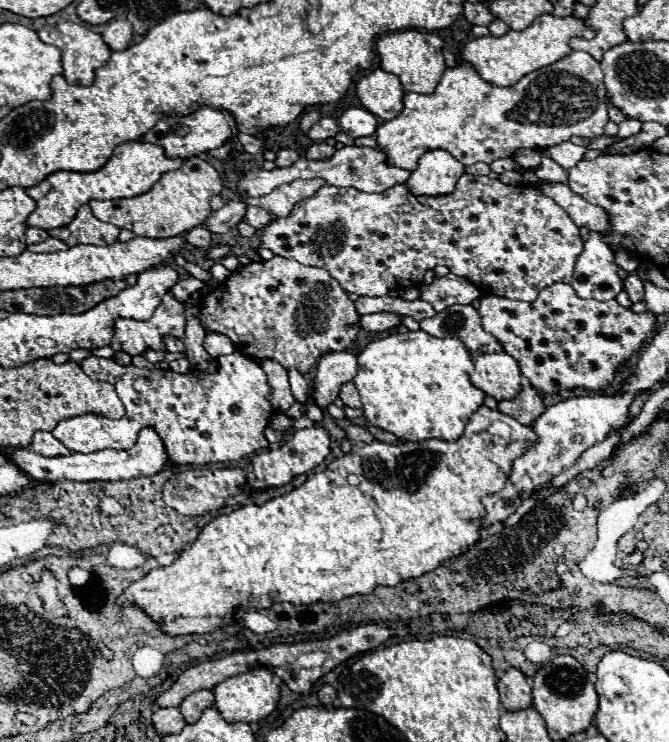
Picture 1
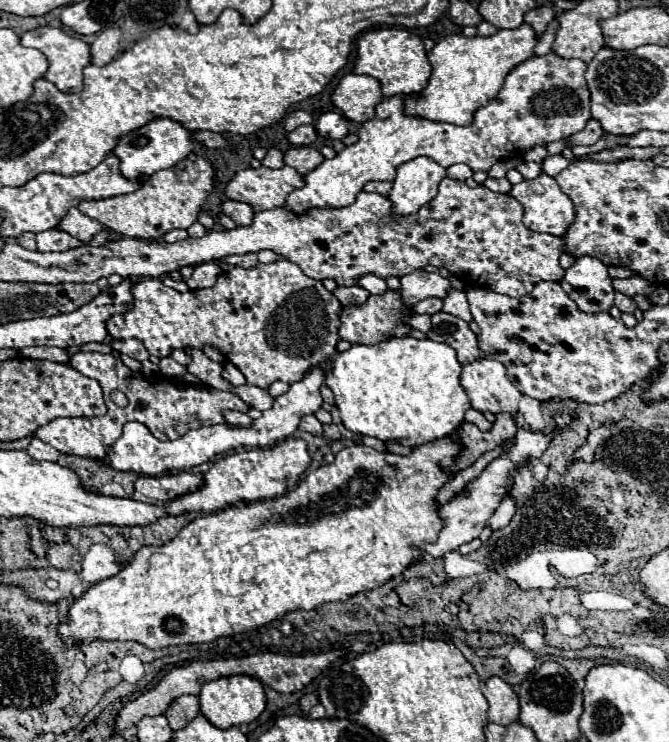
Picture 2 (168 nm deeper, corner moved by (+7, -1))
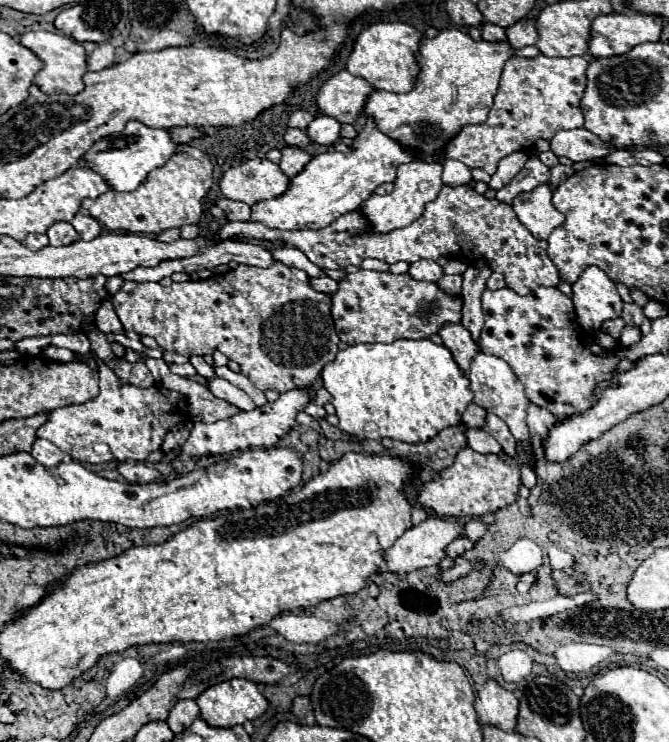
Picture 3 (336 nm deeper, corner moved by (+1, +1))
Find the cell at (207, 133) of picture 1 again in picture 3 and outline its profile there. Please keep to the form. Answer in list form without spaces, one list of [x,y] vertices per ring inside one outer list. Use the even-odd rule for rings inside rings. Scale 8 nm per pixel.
[[[128,122],[122,132],[98,140],[86,152],[84,162],[96,172],[100,172],[102,178],[106,178],[106,182],[112,186],[112,190],[130,192],[130,190],[136,190],[138,184],[146,180],[148,172],[164,166],[168,158],[172,158],[176,152],[178,152],[178,146],[172,140],[168,130],[148,128],[146,124],[140,124],[140,122]]]

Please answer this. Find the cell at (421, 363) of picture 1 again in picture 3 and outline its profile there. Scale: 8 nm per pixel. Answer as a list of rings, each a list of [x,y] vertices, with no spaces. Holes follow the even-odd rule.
[[[394,340],[392,344],[354,344],[340,350],[332,362],[322,370],[324,388],[332,394],[336,416],[340,418],[338,428],[364,438],[392,438],[400,442],[428,442],[440,430],[460,424],[464,410],[472,402],[472,390],[468,376],[458,368],[446,346],[434,344],[432,340]]]

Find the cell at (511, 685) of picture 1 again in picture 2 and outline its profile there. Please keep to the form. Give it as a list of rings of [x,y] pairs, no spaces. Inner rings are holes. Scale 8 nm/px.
[[[490,678],[484,684],[482,694],[488,700],[488,720],[500,726],[508,726],[518,720],[518,696],[514,694],[512,686],[502,678]]]

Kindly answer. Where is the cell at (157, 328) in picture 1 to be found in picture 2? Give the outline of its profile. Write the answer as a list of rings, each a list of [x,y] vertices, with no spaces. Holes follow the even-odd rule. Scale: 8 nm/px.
[[[290,260],[258,264],[250,270],[236,266],[228,272],[222,272],[212,288],[188,292],[168,288],[158,278],[146,278],[132,284],[132,296],[132,310],[124,314],[114,314],[106,322],[106,328],[112,338],[138,338],[140,342],[144,342],[146,350],[158,358],[170,356],[172,350],[178,348],[202,350],[204,346],[214,346],[228,358],[228,362],[232,362],[244,374],[246,384],[258,388],[268,388],[276,380],[282,380],[286,384],[302,380],[306,372],[316,368],[320,362],[326,362],[336,352],[334,348],[340,340],[338,314],[342,312],[342,304],[334,298],[332,292],[322,286],[320,280],[302,274],[302,270]]]

